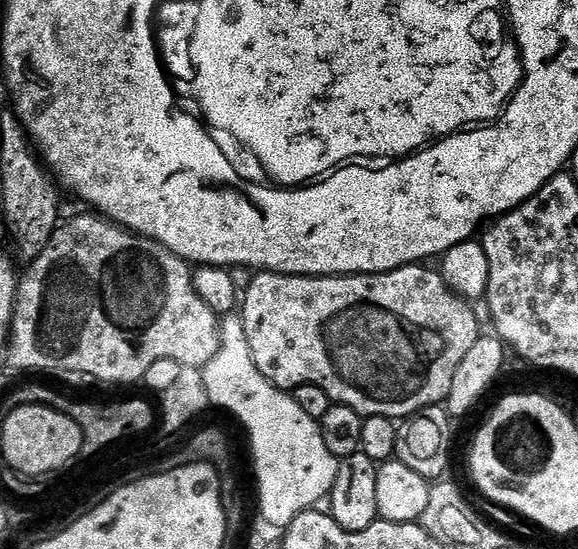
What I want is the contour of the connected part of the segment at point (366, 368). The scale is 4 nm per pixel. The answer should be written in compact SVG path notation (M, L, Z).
M410 264L392 272L381 274L365 274L364 276L286 276L276 272L256 271L251 285L245 288L241 296L241 315L245 326L245 338L249 342L249 350L253 354L253 362L257 370L270 384L284 390L294 390L312 384L321 386L325 394L329 394L332 402L344 404L360 412L364 418L369 416L389 416L406 418L414 416L423 408L434 408L442 405L453 386L453 374L457 374L457 366L465 359L465 354L473 347L481 335L481 327L474 317L470 303L452 291L450 285L443 280L439 270L423 264Z

